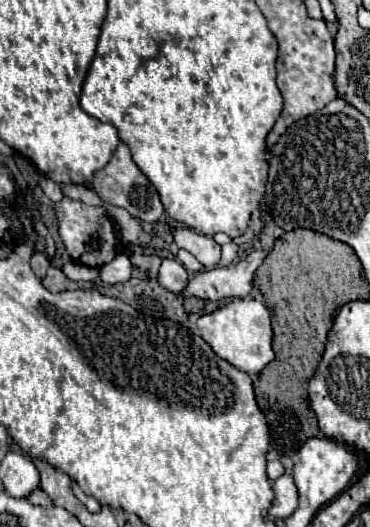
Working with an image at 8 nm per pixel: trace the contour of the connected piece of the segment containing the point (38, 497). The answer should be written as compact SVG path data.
M36 488L36 490L34 490L26 500L32 502L34 506L46 506L46 508L52 506L52 500L50 500L50 498L44 494L44 490L40 490L40 488Z

